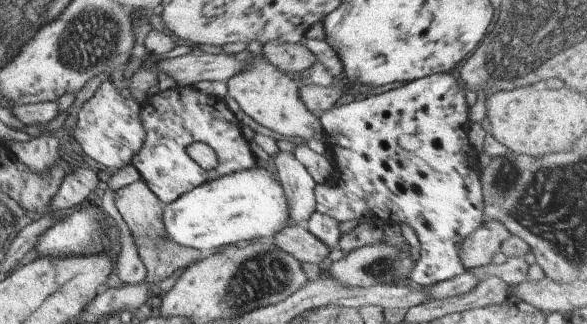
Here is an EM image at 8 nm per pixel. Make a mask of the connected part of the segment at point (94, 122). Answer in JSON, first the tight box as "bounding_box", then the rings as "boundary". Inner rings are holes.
{"bounding_box":[74,80,145,171],"boundary":[[[110,80],[103,82],[91,99],[83,104],[78,112],[77,129],[74,138],[79,142],[83,152],[93,161],[105,165],[107,169],[118,171],[132,163],[135,153],[143,147],[145,131],[139,119],[143,103],[133,101],[129,96],[115,87]]]}

